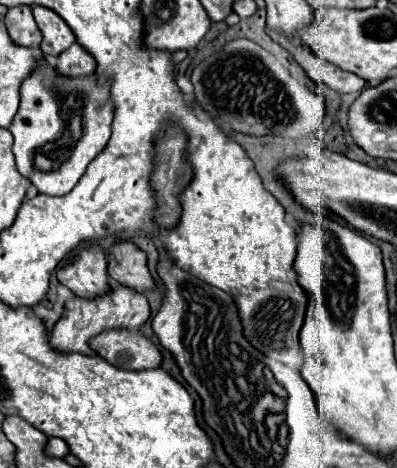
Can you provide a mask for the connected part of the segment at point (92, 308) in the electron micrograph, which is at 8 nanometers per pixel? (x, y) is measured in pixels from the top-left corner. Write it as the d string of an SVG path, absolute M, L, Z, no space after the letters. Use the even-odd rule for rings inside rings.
M114 284L114 288L110 288L110 292L106 292L102 296L96 296L96 298L72 296L64 304L62 318L56 322L50 342L52 342L52 346L58 352L94 354L94 350L90 348L90 338L94 338L100 332L110 330L110 328L140 330L140 326L148 320L148 316L150 316L150 308L148 308L148 300L146 300L144 294L136 292L134 288L128 288L128 286L122 286L122 284Z

